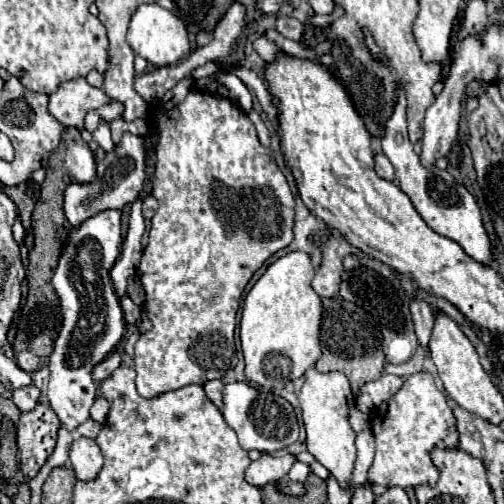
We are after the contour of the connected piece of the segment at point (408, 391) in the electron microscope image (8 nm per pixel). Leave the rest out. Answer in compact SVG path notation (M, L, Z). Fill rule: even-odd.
M417 372L405 378L399 392L377 408L375 416L371 418L371 430L377 446L375 460L369 468L369 480L387 488L415 488L421 484L435 486L439 472L431 462L429 452L433 448L459 448L453 410L447 402L445 392L437 386L435 376L429 372Z

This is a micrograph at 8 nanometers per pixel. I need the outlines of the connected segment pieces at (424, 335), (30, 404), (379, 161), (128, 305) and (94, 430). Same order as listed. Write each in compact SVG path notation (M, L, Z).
M411 300L411 316L413 316L413 324L415 324L417 342L427 350L427 344L431 338L431 328L435 322L435 310L423 300Z
M27 386L27 388L17 388L13 392L13 402L17 404L17 408L21 412L29 412L33 410L37 404L39 404L39 398L41 398L41 390L37 386Z
M375 154L375 172L385 180L395 180L393 164L387 160L385 154Z
M129 296L121 298L121 310L123 310L123 316L125 316L125 322L127 324L135 324L139 320L139 316L141 316L139 306L135 306Z
M87 420L87 422L83 422L79 428L77 428L77 434L79 436L85 436L85 438L95 438L97 434L99 434L99 424L95 424L95 420Z

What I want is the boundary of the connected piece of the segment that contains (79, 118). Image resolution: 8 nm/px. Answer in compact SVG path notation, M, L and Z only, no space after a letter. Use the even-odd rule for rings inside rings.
M85 78L63 82L49 98L49 112L63 126L73 126L77 130L83 130L83 118L87 112L109 104L107 96L99 88L91 86Z

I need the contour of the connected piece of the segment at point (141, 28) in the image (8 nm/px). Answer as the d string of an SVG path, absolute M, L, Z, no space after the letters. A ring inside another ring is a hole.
M141 4L137 12L133 14L127 30L127 44L135 54L145 58L149 64L161 68L161 66L173 66L183 56L189 54L189 38L185 24L169 10L157 6L157 4Z

